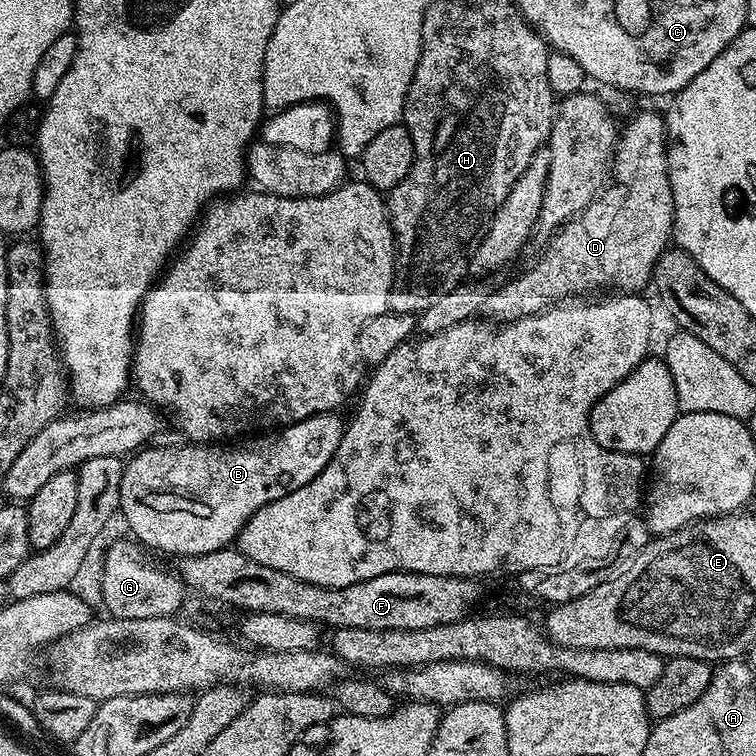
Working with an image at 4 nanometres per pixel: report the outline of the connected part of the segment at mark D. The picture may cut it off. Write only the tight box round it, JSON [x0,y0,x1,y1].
[479,112,676,325]

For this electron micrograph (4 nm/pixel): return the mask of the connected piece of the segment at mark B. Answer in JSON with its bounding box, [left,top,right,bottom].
[120,412,346,558]

